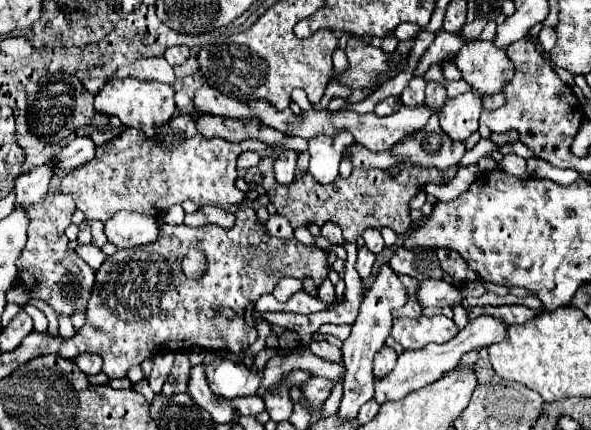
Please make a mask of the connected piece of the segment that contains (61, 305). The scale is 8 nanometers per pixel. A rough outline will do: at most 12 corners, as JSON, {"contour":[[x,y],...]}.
{"contour":[[72,196],[28,208],[24,290],[56,314],[86,312],[94,270],[68,246]]}

